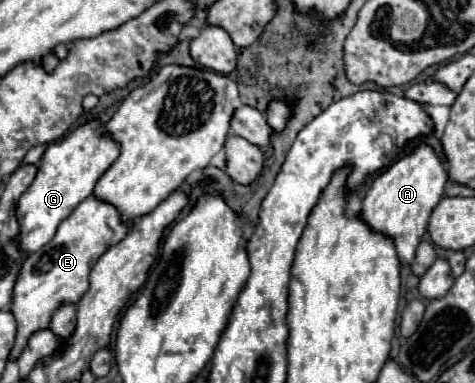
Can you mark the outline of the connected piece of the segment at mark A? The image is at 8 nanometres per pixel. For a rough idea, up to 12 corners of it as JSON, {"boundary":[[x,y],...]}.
{"boundary":[[427,144],[373,180],[359,218],[411,264],[447,172]]}

